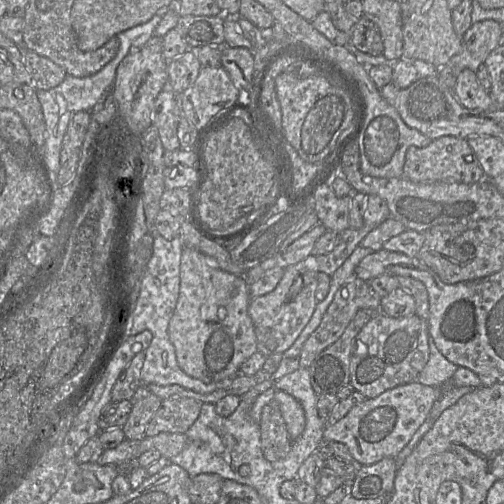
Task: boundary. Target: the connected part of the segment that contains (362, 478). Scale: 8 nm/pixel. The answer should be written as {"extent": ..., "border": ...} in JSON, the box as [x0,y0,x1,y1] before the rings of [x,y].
{"extent":[351,457,396,499],"border":[[[385,457],[374,464],[358,466],[352,481],[351,495],[356,499],[389,495],[393,491],[396,472],[394,457]]]}

